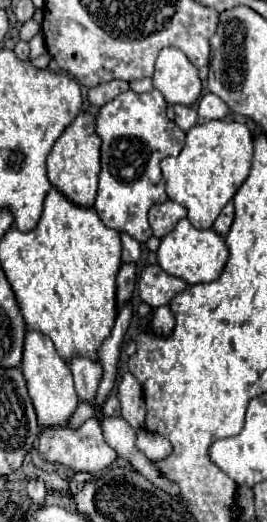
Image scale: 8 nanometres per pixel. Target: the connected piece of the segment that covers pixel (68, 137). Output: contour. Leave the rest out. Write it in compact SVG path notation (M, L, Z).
M78 114L76 120L64 130L56 140L48 156L48 180L52 186L62 192L70 202L80 208L92 208L98 192L98 174L100 174L100 138L94 126L96 118L92 114Z

